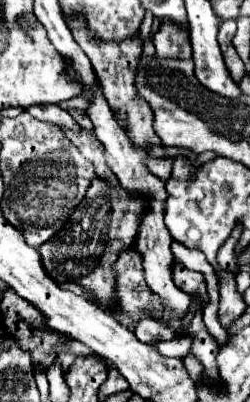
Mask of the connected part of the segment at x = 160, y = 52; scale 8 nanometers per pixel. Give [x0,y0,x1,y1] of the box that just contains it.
[154,20,192,60]

